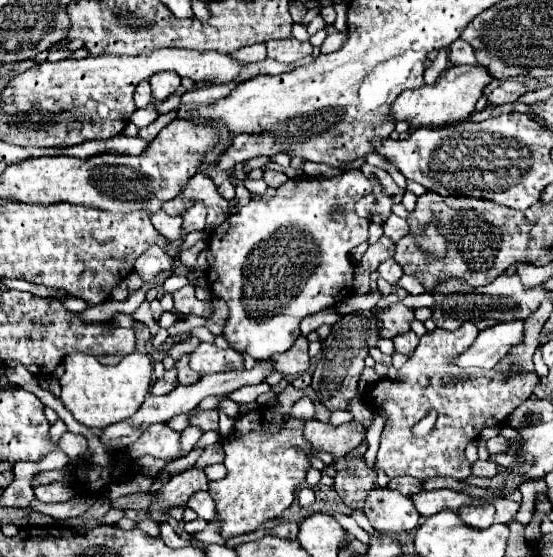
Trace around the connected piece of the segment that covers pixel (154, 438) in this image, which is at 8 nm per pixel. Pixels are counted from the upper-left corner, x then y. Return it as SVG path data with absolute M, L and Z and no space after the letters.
M153 424L149 426L141 438L127 448L129 458L121 458L121 464L129 464L145 454L151 454L161 460L175 460L181 456L181 446L179 446L179 432L173 432L167 424Z

